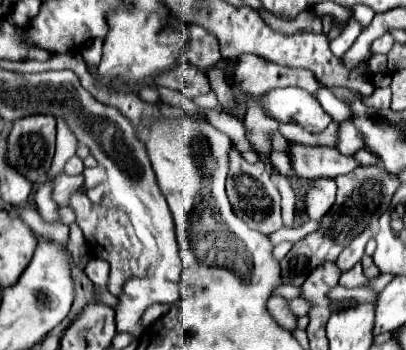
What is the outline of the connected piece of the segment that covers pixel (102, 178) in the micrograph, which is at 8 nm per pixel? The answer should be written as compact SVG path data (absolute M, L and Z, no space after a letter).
M85 168L85 188L95 188L95 186L99 186L99 184L105 184L107 182L107 174L105 174L105 170L89 170L89 168Z

